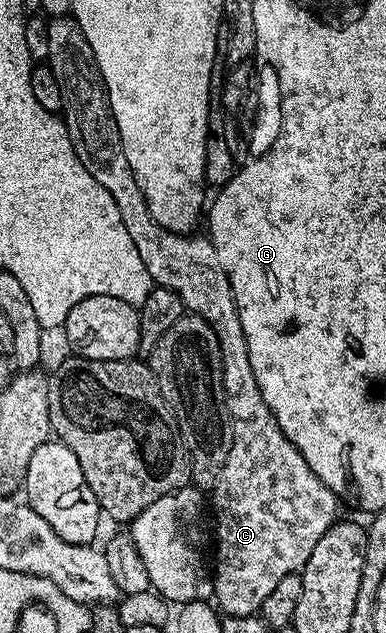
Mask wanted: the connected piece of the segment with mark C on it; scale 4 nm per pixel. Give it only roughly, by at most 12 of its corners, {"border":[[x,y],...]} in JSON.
{"border":[[74,17],[45,62],[152,284],[217,333],[213,599],[255,615],[336,522],[261,397],[224,256],[157,225]]}

